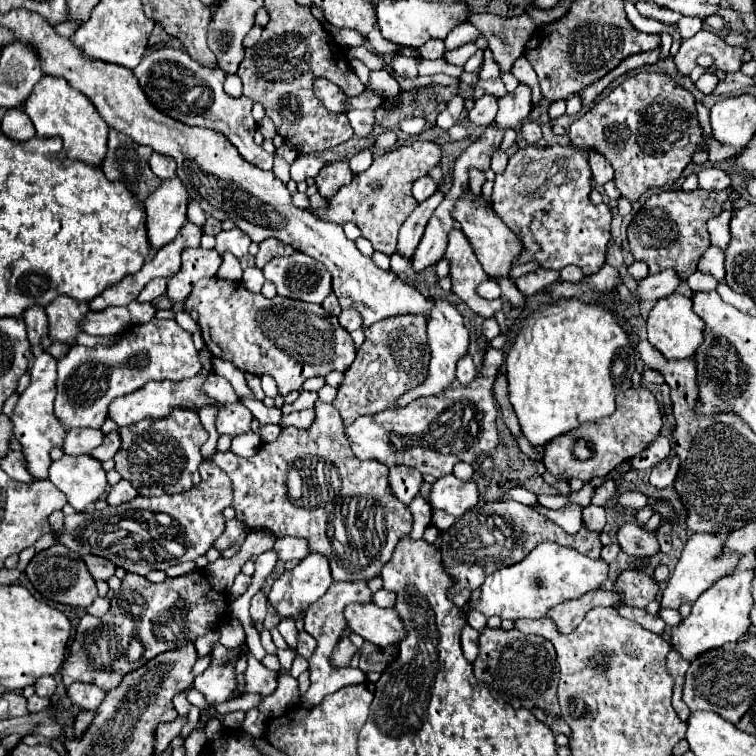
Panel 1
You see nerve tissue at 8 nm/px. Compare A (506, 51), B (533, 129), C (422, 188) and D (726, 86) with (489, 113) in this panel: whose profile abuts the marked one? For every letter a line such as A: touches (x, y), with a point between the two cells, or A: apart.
A: apart
B: apart
C: apart
D: apart

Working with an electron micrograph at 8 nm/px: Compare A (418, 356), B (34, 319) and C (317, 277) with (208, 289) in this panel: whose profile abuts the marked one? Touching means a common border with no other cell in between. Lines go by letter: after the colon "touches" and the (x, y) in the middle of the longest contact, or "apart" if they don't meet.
A: touches (352, 362)
B: apart
C: touches (298, 300)

